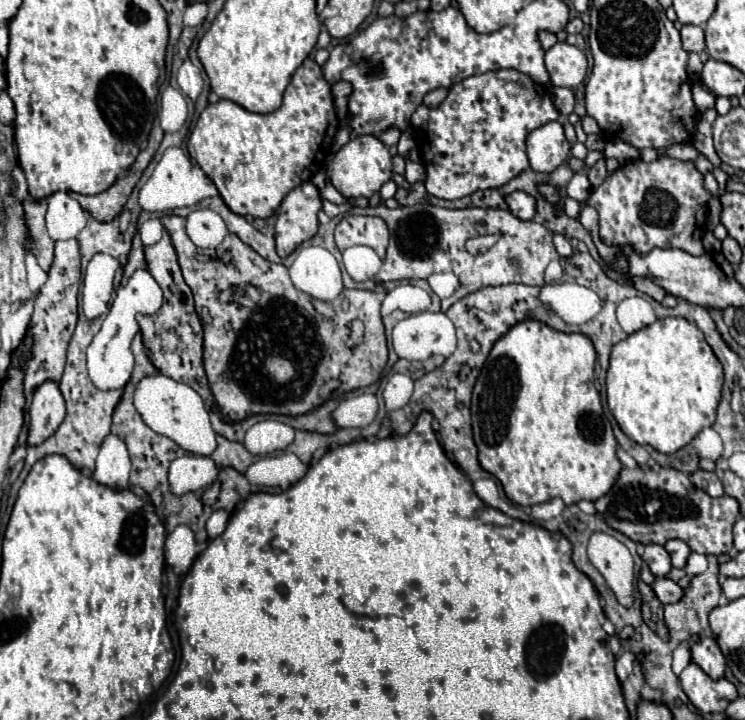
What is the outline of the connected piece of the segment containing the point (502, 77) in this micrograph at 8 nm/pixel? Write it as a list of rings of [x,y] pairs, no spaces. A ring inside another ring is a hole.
[[[516,69],[480,73],[452,85],[440,107],[426,109],[420,105],[410,119],[426,167],[428,193],[460,199],[478,189],[506,185],[528,169],[526,135],[554,119],[558,119],[558,111],[548,89]]]

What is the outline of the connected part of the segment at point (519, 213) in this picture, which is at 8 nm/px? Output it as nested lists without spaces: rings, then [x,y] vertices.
[[[514,191],[514,193],[510,193],[510,195],[504,195],[504,201],[506,201],[508,209],[510,209],[516,217],[520,217],[520,219],[524,219],[524,221],[532,219],[534,213],[536,213],[536,201],[534,201],[534,197],[530,197],[528,193]]]

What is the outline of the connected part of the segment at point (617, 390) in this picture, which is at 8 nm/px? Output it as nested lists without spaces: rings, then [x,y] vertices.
[[[666,317],[612,347],[606,389],[608,407],[632,441],[674,453],[688,445],[700,429],[714,423],[722,391],[722,367],[694,323]]]

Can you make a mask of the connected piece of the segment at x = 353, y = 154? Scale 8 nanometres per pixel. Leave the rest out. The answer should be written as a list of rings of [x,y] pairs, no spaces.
[[[356,135],[350,139],[330,163],[330,181],[344,197],[370,197],[392,177],[392,153],[374,135]]]

